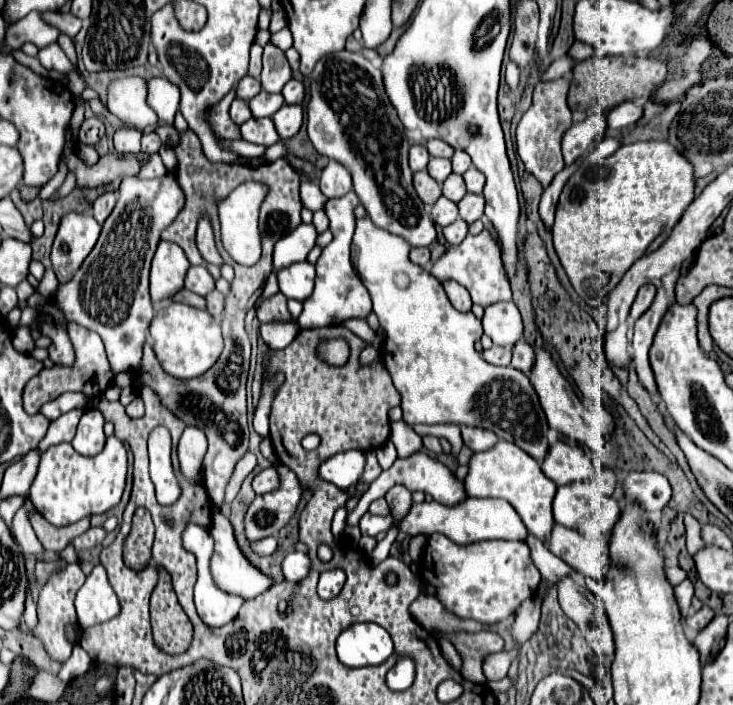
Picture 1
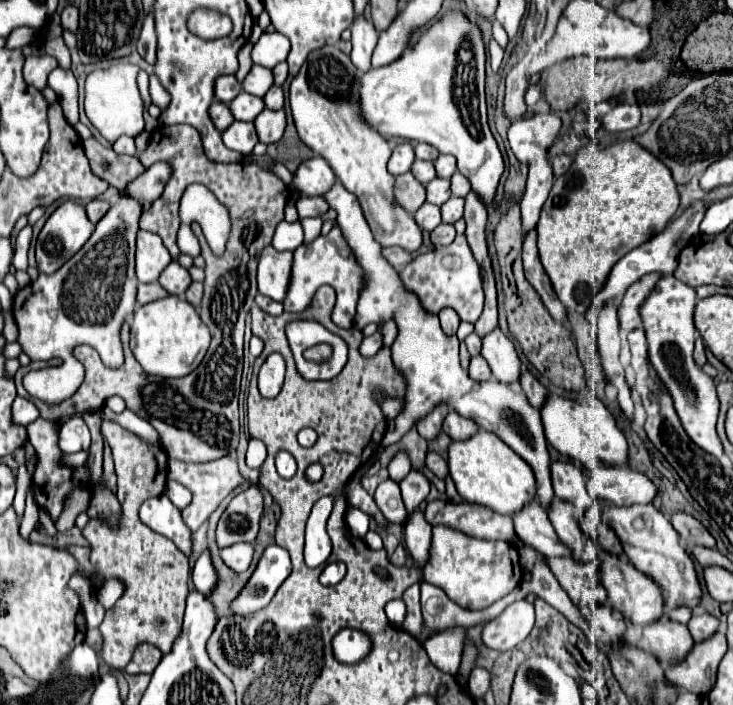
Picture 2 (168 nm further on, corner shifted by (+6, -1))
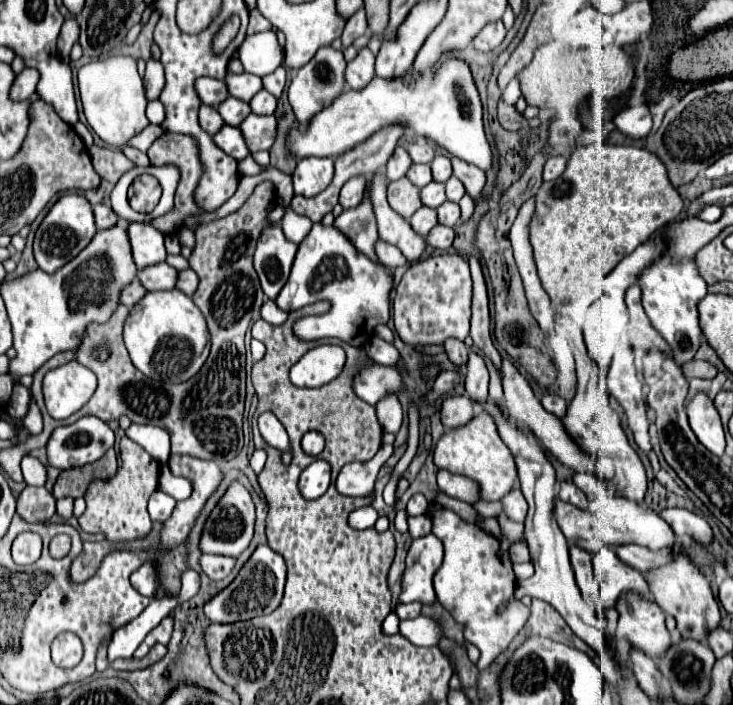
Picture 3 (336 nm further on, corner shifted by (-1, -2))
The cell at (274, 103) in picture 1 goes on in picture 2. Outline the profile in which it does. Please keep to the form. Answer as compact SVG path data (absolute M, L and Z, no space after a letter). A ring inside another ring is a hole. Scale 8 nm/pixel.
M241 92L239 98L235 98L229 104L235 120L243 120L243 122L253 122L257 118L257 114L261 114L263 108L263 98L255 98L247 92Z

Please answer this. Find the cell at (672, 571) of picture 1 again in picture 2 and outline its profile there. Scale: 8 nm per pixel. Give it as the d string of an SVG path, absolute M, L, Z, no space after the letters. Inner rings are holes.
M605 554L605 560L599 562L599 574L607 588L607 596L611 600L613 610L621 612L623 618L627 618L635 626L645 626L645 624L661 618L663 594L661 594L659 586L655 586L655 582L651 582L651 578L647 578L647 574L643 574L641 570L635 570L635 566L631 566L631 562L623 556L619 558L613 554Z

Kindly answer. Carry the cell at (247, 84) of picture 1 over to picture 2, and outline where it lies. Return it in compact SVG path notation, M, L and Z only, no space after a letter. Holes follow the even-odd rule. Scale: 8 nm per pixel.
M219 76L215 80L215 98L229 104L243 88L239 86L239 80L235 76Z

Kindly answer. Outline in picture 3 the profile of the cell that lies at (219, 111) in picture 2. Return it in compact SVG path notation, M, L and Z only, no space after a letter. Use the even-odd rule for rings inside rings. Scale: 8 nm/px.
M204 105L202 109L198 109L198 123L210 135L214 135L214 131L220 131L220 127L224 125L218 111L214 107L210 107L210 105Z

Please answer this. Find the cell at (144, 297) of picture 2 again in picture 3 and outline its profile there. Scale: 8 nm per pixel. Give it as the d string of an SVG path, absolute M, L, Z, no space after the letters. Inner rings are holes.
M134 279L132 283L128 283L124 289L122 289L122 295L120 295L120 303L130 307L132 303L138 303L142 297L146 295L146 289L140 285L138 279Z

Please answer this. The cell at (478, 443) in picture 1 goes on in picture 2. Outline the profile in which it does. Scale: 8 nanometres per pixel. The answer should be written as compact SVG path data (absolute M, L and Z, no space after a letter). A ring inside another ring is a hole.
M449 412L449 416L443 422L443 432L451 438L451 440L467 440L471 436L477 434L477 426L475 422L459 416L457 412Z

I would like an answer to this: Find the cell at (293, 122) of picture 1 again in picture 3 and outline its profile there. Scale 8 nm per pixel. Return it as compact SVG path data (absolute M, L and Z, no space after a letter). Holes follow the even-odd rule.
M250 113L238 127L246 139L250 153L268 151L276 137L276 117L274 115L254 115Z

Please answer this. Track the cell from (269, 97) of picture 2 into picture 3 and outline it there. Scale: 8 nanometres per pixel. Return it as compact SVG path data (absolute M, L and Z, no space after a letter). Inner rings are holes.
M262 89L254 95L254 99L250 99L248 105L250 105L252 113L256 113L256 115L272 115L276 109L276 99L272 95L268 95L268 91Z

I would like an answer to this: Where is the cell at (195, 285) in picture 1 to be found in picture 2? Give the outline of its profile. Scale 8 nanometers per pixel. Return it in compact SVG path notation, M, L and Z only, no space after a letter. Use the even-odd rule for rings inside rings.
M171 262L159 276L159 284L173 296L183 296L187 286L191 286L191 274L179 262Z

